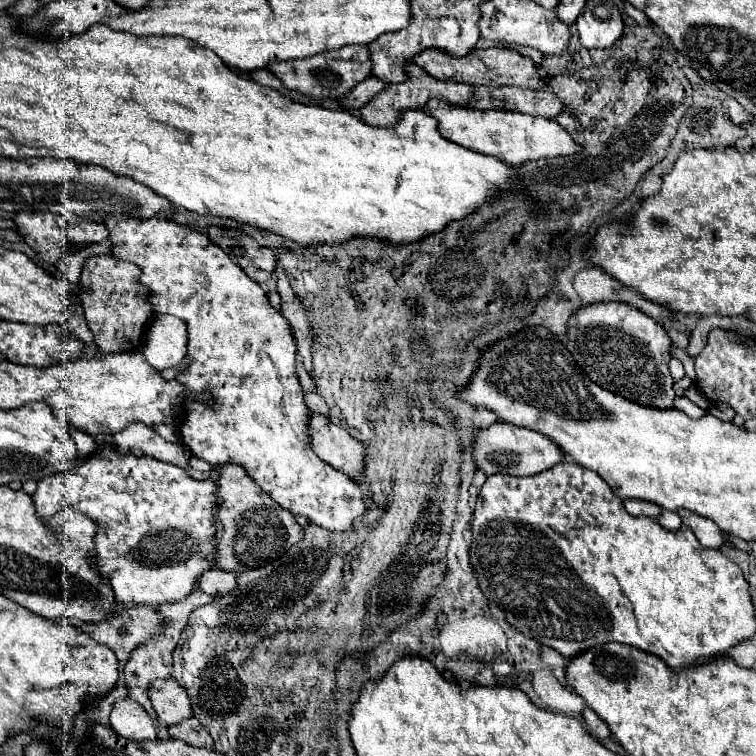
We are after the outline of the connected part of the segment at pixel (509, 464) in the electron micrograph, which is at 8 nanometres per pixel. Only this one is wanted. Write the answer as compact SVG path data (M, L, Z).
M495 423L487 429L481 429L475 437L473 459L477 463L477 469L485 471L487 475L493 475L499 471L511 473L511 475L537 475L561 463L563 457L565 453L559 451L559 445L553 443L553 439L549 439L547 435L539 435L537 431L515 427L511 423Z

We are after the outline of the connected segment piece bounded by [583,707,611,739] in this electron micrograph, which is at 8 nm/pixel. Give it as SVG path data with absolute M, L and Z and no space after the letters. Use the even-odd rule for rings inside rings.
M585 707L585 709L583 709L583 719L585 719L587 727L589 727L589 733L591 733L595 739L607 739L607 737L611 735L607 723L605 723L599 715L595 715L593 709Z

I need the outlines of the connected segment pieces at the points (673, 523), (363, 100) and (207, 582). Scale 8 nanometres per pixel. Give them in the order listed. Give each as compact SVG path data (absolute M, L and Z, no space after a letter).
M665 509L661 511L661 515L657 517L657 521L659 521L659 525L663 529L671 529L671 531L677 531L679 525L681 525L681 517L675 511L665 511Z
M371 75L365 81L361 81L353 91L349 91L345 97L341 97L339 101L341 101L341 105L345 105L345 109L359 109L359 107L367 105L385 87L387 87L385 81L381 81L375 75Z
M211 569L211 571L205 571L205 575L199 577L197 587L203 589L203 591L207 591L209 595L221 597L221 595L231 593L231 591L237 587L237 577L235 577L235 573L231 573L231 571Z

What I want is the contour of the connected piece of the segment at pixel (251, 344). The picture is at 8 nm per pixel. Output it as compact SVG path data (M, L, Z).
M105 219L105 225L113 243L111 255L141 267L143 285L151 289L149 303L153 305L153 311L175 315L187 323L187 355L191 357L191 365L177 375L177 381L195 393L211 391L215 395L213 407L189 399L187 417L181 423L183 445L195 457L209 461L215 467L227 463L241 465L275 503L293 515L303 515L327 531L353 531L355 523L367 515L369 507L363 501L359 485L351 477L335 471L311 449L307 437L311 411L307 409L305 391L295 369L297 347L291 325L271 307L259 283L251 281L223 249L209 241L207 235L191 227L167 219L147 219L143 223L139 223L139 219Z

